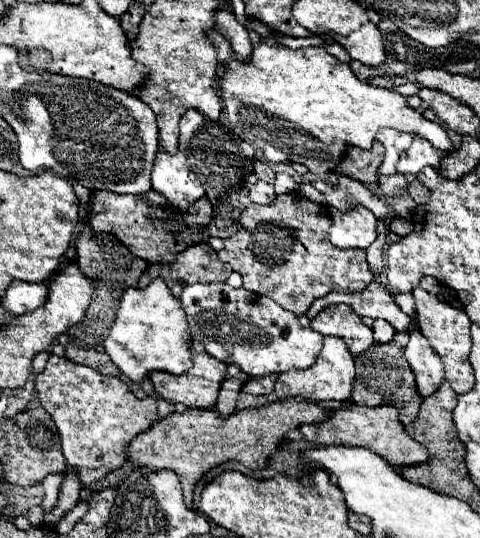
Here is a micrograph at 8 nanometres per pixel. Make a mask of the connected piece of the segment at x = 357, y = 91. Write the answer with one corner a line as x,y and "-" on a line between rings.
262,40
252,46
252,54
246,60
240,60
236,52
230,52
230,62
222,66
220,92
226,126
234,136
246,140
248,144
254,144
256,150
262,150
268,162
298,162
316,176
334,170
346,146
370,148
380,128
396,128
402,132
418,134
422,138
428,138
440,150
452,148
452,142
440,124
426,120
422,114
410,108
404,96
398,96
386,88
368,86
366,82
358,80
352,74
350,66
330,56
324,46
292,50
288,46

